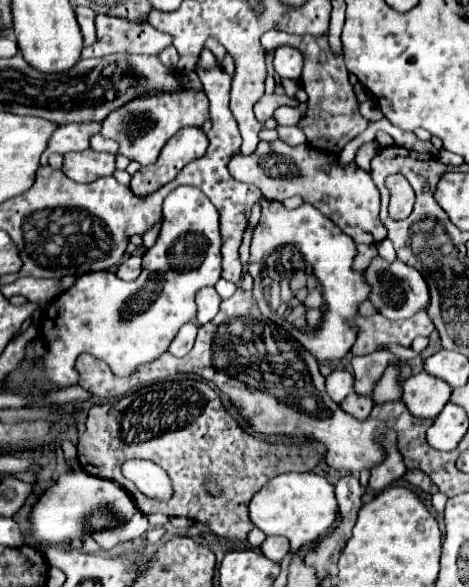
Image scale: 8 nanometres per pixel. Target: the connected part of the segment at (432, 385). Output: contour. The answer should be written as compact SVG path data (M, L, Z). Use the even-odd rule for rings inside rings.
M419 372L403 382L403 402L417 418L435 418L449 402L451 386L441 378Z

